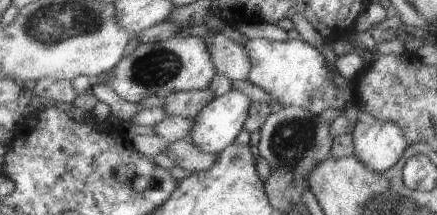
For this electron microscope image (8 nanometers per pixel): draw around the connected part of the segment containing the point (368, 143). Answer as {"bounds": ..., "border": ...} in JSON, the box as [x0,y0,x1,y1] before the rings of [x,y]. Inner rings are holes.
{"bounds":[352,106,408,172],"border":[[[361,106],[359,112],[352,132],[354,156],[374,172],[392,169],[408,148],[403,130],[392,121],[366,114]]]}

